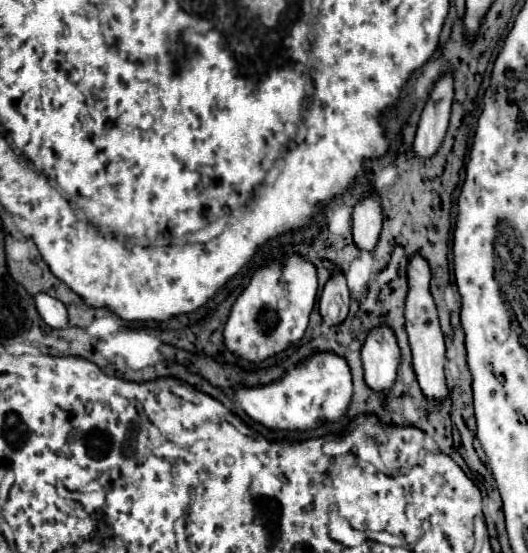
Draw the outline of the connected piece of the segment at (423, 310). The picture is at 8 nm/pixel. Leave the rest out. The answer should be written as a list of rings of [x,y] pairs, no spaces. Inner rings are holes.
[[[412,256],[408,264],[408,280],[410,290],[406,298],[406,330],[410,336],[410,348],[412,348],[412,360],[414,360],[414,372],[418,378],[418,384],[428,400],[444,402],[448,396],[448,388],[444,382],[444,336],[438,324],[436,306],[430,294],[430,268],[428,262],[422,256]]]

